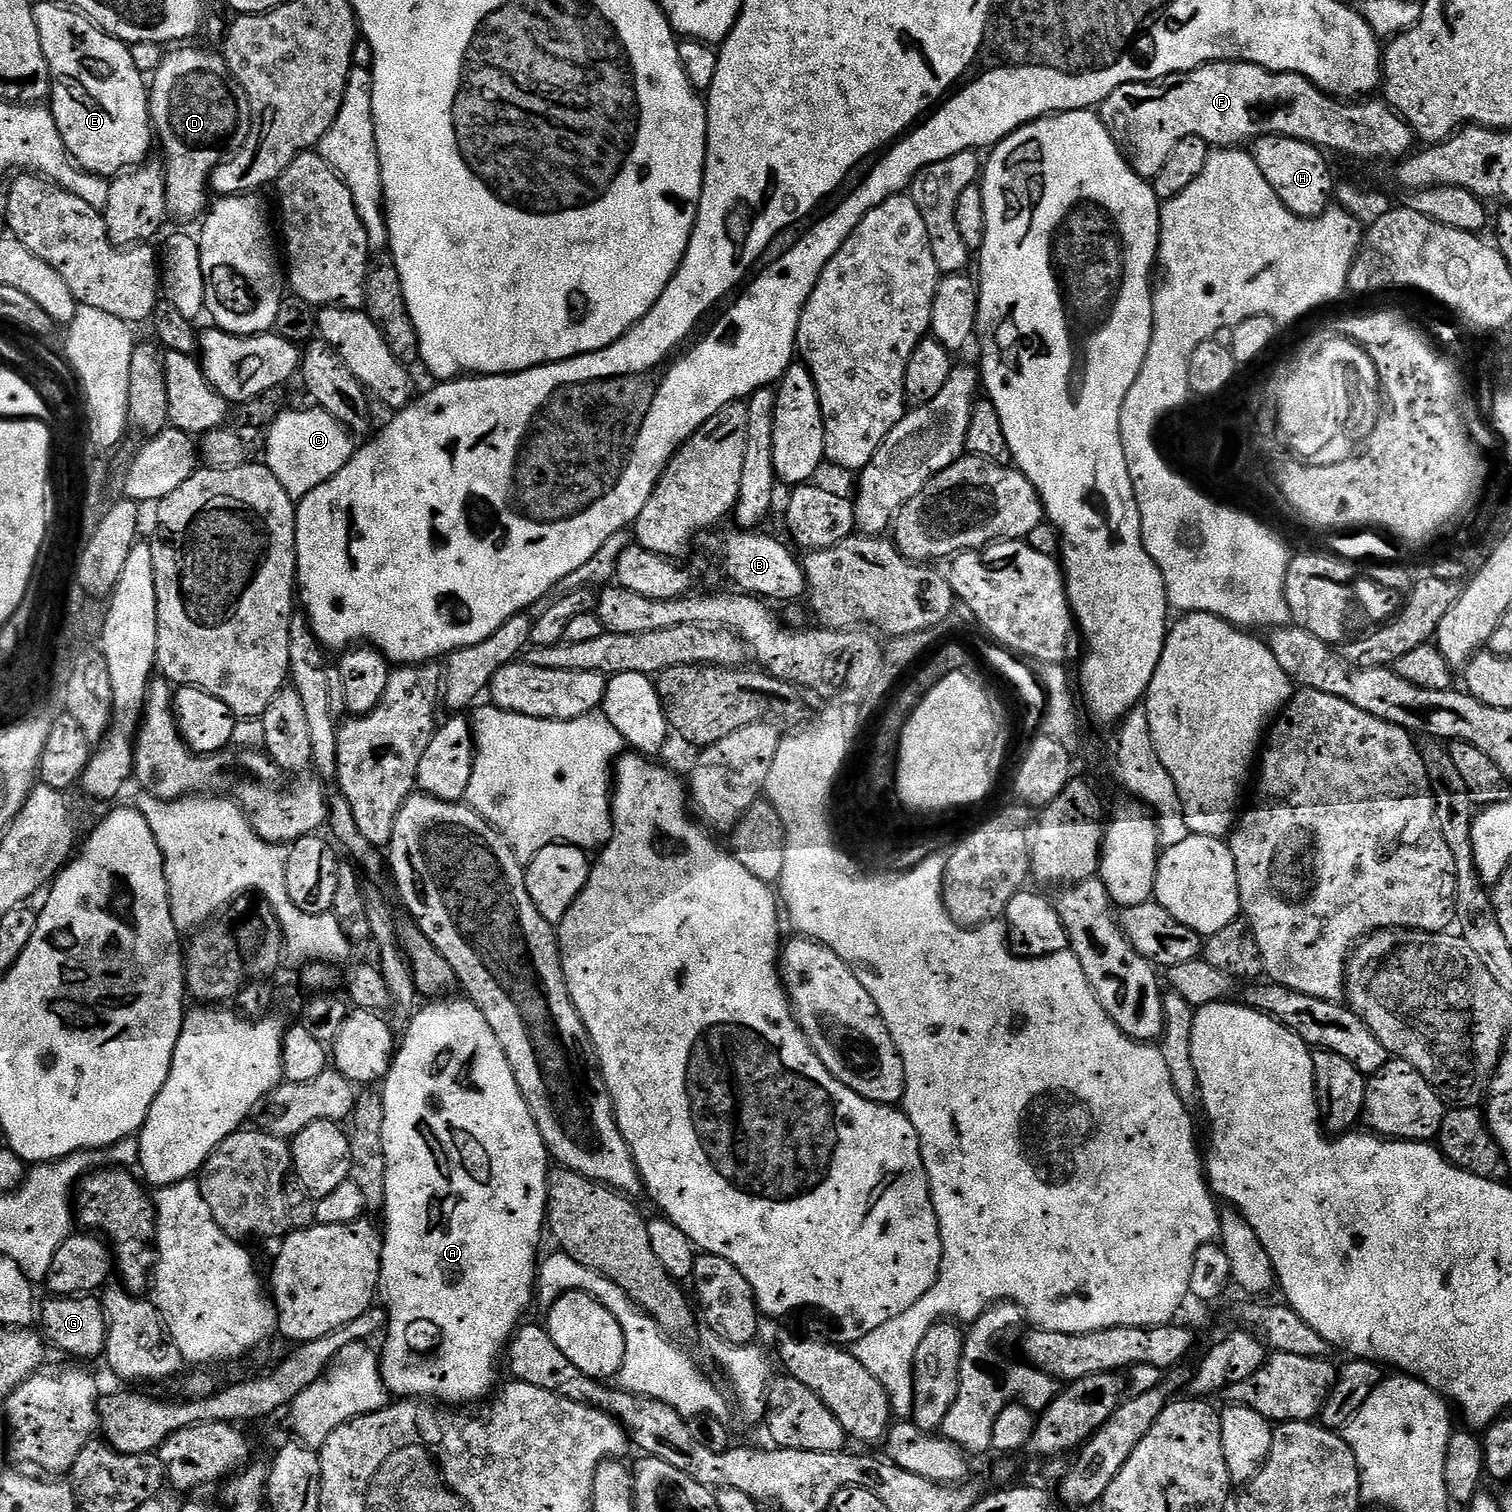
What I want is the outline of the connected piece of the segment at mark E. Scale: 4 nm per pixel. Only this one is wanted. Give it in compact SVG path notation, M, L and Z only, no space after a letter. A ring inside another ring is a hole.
M37 3L32 13L52 75L50 107L54 122L73 160L84 171L105 178L115 177L145 163L149 159L148 151L152 148L152 140L154 144L154 125L152 113L148 110L150 88L146 83L146 76L140 73L140 68L132 57L133 49L110 33L103 32L84 13L77 12L74 8L65 8L63 3Z

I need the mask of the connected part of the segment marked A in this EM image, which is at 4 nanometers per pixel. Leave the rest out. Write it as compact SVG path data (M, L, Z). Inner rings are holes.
M448 998L425 1003L428 1005L425 1008L423 1005L407 1021L408 1033L405 1034L404 1040L402 1036L399 1041L392 1057L392 1069L382 1084L385 1106L382 1142L385 1143L386 1194L382 1211L385 1224L382 1228L384 1249L380 1263L378 1296L387 1313L388 1337L384 1340L384 1352L379 1353L380 1377L388 1387L389 1393L396 1398L423 1398L425 1401L439 1402L444 1406L472 1406L475 1405L472 1404L475 1400L483 1401L493 1395L497 1387L496 1371L502 1368L502 1357L508 1345L512 1343L517 1328L521 1327L528 1307L534 1304L538 1279L536 1251L540 1248L540 1235L545 1235L546 1232L548 1214L550 1157L542 1134L526 1106L526 1098L522 1098L522 1090L518 1090L514 1070L510 1070L510 1062L494 1030L490 1030L490 1022L486 1022L482 1010L478 1010L478 1006L467 998L444 999Z

